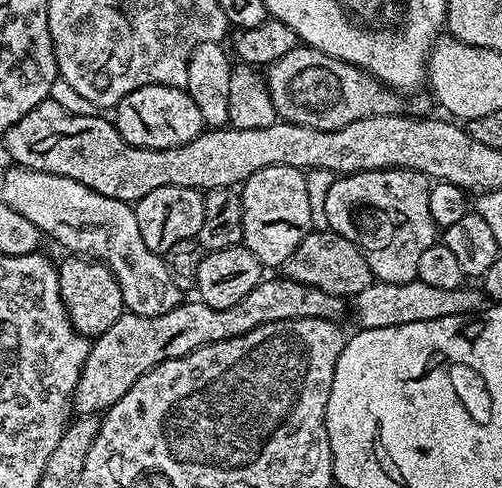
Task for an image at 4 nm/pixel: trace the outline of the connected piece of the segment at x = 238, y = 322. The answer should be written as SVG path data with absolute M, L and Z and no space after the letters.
M267 276L257 284L257 288L253 288L253 292L249 292L249 296L237 300L233 308L209 308L209 304L198 300L183 300L177 308L161 316L137 316L124 312L113 328L91 342L91 351L77 380L74 413L102 415L113 404L117 404L117 400L121 400L121 396L125 396L133 384L137 384L142 374L157 368L157 364L165 360L189 356L189 352L197 348L253 332L253 328L261 324L295 322L299 318L339 320L346 310L348 313L348 303L329 292L321 292L319 288L301 284L286 276Z

